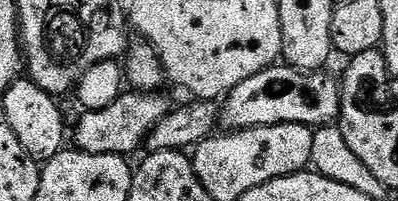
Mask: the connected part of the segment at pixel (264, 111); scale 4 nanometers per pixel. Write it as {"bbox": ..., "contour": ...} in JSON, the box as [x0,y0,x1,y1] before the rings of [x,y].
{"bbox":[218,66,340,129],"contour":[[[273,66],[246,78],[223,97],[218,120],[225,129],[265,128],[275,124],[328,126],[340,119],[340,86],[323,71],[301,72],[299,68]]]}

